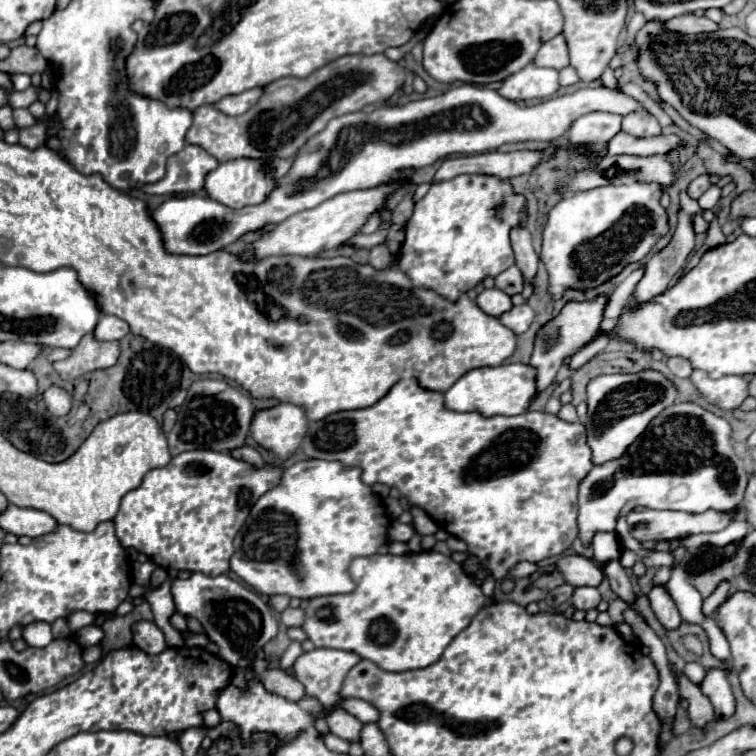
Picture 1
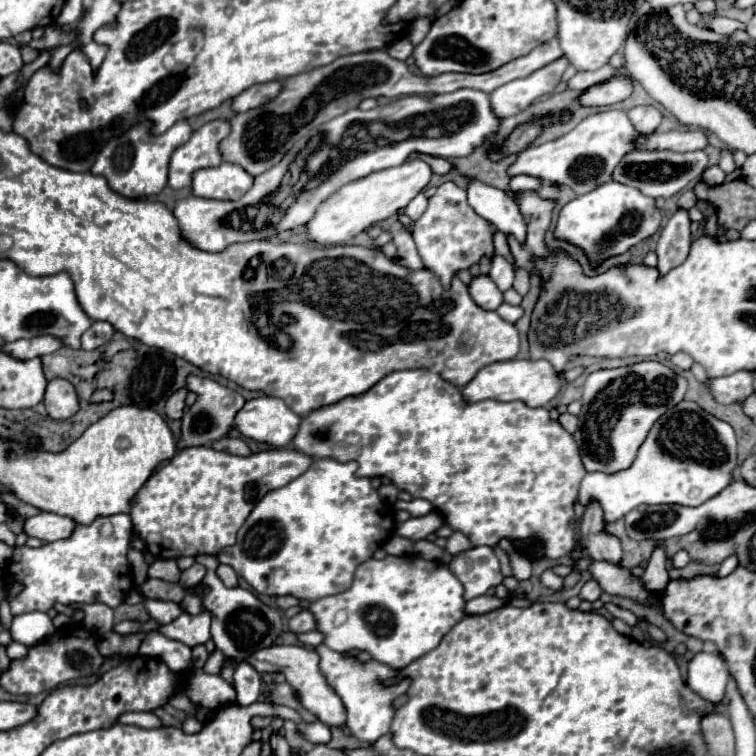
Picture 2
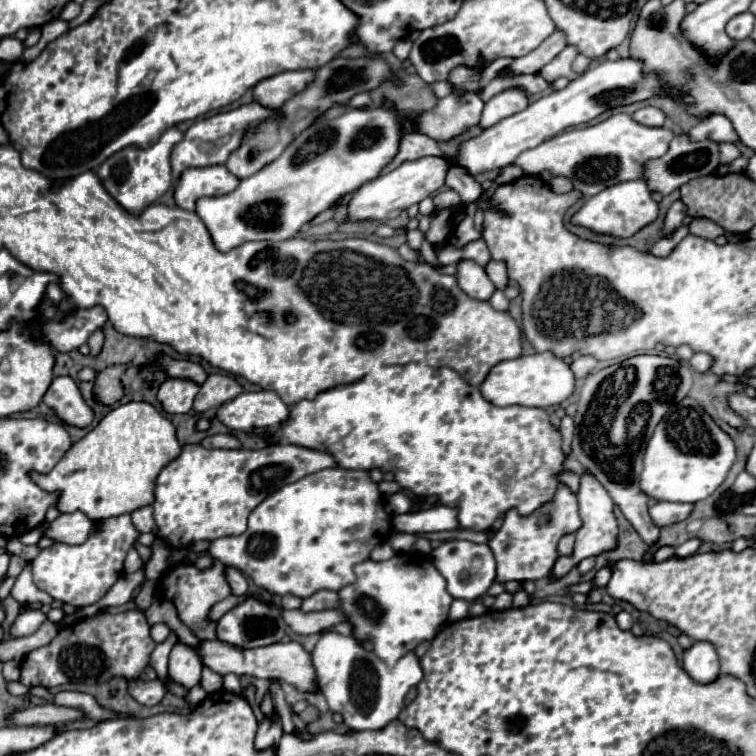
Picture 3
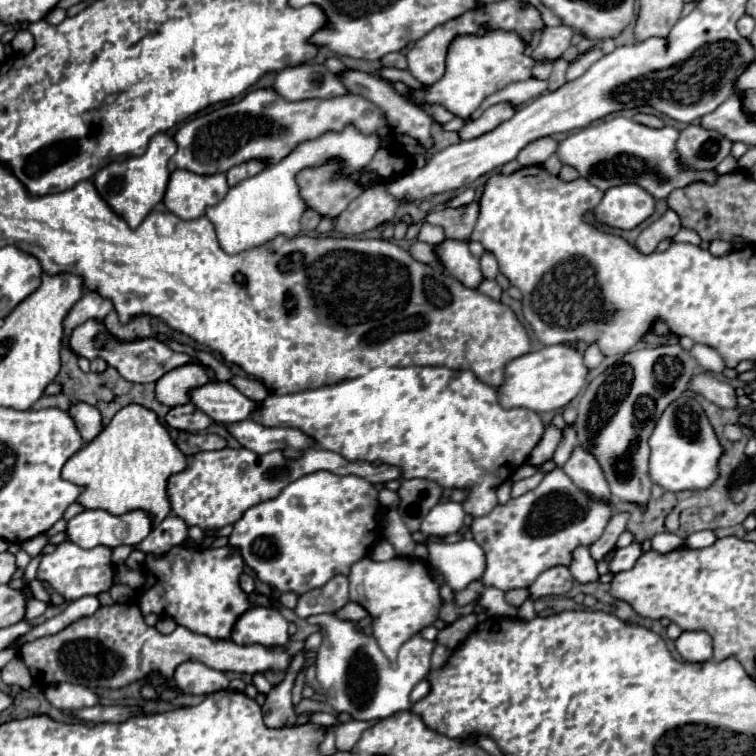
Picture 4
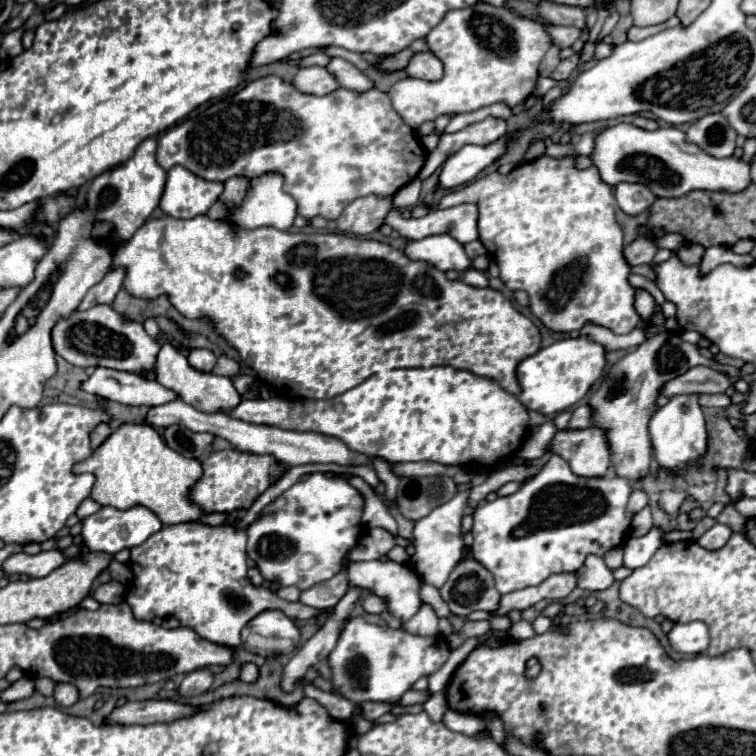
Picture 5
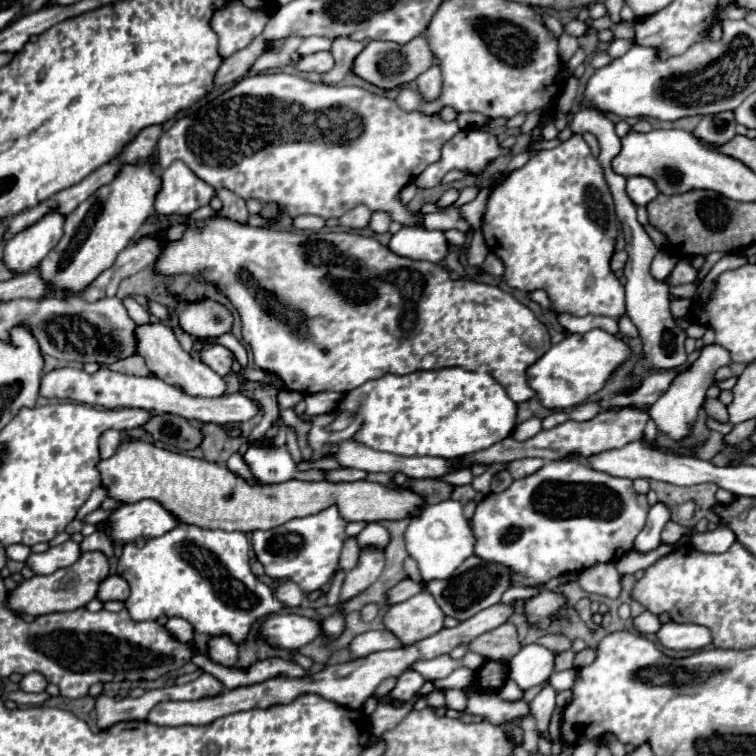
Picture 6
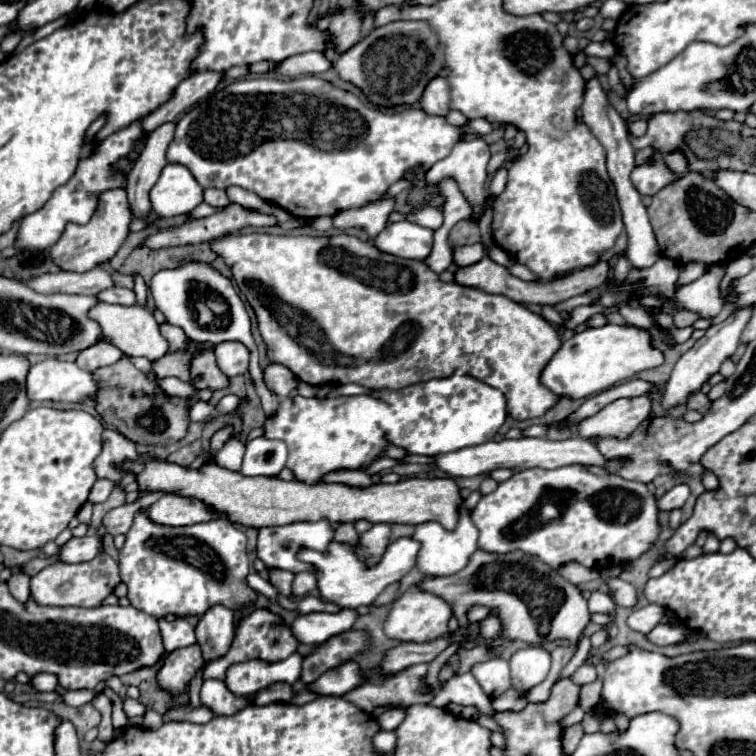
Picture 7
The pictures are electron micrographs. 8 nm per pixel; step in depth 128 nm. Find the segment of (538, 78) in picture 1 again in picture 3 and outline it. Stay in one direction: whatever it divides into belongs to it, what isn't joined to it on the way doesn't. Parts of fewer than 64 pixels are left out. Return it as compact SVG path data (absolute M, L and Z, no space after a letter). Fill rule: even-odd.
M566 46L566 48L564 48L552 62L548 62L548 64L540 70L540 74L542 74L548 82L552 82L552 80L556 80L556 78L560 78L560 76L566 76L568 80L578 78L580 74L572 70L572 62L574 62L576 54L578 54L576 48ZM504 90L504 92L496 94L490 102L486 102L478 126L490 128L492 124L524 110L526 106L528 106L528 96L524 90Z

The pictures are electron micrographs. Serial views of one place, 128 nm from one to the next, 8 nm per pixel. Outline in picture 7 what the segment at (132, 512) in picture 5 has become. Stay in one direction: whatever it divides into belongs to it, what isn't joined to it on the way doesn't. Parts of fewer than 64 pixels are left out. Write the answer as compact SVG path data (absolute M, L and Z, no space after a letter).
M166 494L158 502L150 506L148 516L166 526L188 526L188 524L200 524L208 520L222 518L220 512L212 512L212 508L204 508L200 500L192 500L188 496L176 496Z

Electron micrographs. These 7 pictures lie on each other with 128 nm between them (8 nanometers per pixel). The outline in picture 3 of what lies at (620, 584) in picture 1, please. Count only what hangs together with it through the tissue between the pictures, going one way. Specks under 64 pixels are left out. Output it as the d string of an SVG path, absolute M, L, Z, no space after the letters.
M584 472L580 476L580 488L578 488L578 504L580 504L580 516L582 516L582 528L576 532L576 546L574 546L574 554L572 556L560 556L552 568L552 578L558 580L562 576L566 576L580 560L588 558L588 556L596 556L600 552L612 550L616 544L616 534L618 534L618 526L616 526L616 518L614 518L614 502L608 496L608 490L590 474Z

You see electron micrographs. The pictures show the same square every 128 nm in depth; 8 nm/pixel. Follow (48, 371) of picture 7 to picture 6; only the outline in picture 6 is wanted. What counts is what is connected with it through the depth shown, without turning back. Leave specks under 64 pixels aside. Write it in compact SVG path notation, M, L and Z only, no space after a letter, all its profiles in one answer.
M56 368L40 378L40 396L44 398L60 398L60 400L72 400L92 406L104 406L104 408L142 408L142 410L154 410L158 414L170 412L184 416L186 420L198 420L202 424L226 424L226 422L244 422L256 416L258 408L256 404L246 398L244 394L224 394L218 398L198 398L188 396L186 392L180 392L180 388L172 388L170 384L164 384L160 378L136 378L126 376L120 372L112 372L108 368L100 368L94 374L86 374L78 368Z

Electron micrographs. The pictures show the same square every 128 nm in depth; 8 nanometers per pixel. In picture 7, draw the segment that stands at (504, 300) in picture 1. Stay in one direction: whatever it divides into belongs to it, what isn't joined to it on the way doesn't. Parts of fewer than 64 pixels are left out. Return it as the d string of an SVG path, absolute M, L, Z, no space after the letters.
M408 220L392 222L376 236L374 244L392 256L424 260L432 248L432 230Z

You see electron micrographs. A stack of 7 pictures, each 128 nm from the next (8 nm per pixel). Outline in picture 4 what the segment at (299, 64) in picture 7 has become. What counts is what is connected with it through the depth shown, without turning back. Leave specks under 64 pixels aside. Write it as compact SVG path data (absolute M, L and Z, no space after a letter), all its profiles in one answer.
M348 68L348 72L344 72L344 76L340 76L340 82L348 88L350 94L364 96L366 100L378 104L384 110L384 114L386 114L390 126L394 128L394 132L404 132L404 134L414 136L424 148L432 146L432 138L430 138L430 128L432 128L432 122L434 122L432 116L426 114L424 110L420 110L418 106L410 104L408 100L404 100L400 94L396 94L394 88L388 82L384 82L384 80L372 76L372 74L366 74L362 70L354 70L354 68Z

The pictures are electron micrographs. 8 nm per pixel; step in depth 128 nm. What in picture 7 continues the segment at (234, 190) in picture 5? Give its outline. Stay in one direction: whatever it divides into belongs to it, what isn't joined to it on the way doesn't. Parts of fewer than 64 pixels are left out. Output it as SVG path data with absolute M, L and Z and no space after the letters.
M238 204L226 206L222 212L212 216L186 222L172 230L162 230L148 236L144 242L150 248L164 248L176 244L198 244L204 240L214 240L218 236L238 232L242 226L276 226L278 218L272 214L252 214Z

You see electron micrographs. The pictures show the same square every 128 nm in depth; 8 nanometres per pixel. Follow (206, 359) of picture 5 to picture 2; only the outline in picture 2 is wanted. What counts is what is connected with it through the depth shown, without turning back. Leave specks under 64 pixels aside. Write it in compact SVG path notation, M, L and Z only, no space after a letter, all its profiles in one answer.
M180 388L180 392L174 392L168 398L168 404L166 404L166 416L168 418L182 418L182 412L186 406L186 396L188 396L188 390Z

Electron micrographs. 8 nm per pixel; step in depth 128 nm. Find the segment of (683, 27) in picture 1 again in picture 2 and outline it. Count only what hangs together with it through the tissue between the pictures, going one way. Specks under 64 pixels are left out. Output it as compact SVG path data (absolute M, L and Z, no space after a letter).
M724 16L704 18L702 24L704 24L704 28L710 28L710 30L714 30L714 32L718 32L718 34L726 34L726 36L730 36L730 34L736 32L736 30L744 30L744 28L746 28L744 22L734 20L734 18L724 18Z

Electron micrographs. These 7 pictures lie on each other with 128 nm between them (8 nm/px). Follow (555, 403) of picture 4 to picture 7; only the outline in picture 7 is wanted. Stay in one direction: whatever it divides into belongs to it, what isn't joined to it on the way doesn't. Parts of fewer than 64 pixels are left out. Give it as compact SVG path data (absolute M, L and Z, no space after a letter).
M604 324L574 334L562 344L542 372L542 384L558 396L588 398L610 386L632 378L640 370L656 368L664 362L664 352L652 346L652 334L630 324Z

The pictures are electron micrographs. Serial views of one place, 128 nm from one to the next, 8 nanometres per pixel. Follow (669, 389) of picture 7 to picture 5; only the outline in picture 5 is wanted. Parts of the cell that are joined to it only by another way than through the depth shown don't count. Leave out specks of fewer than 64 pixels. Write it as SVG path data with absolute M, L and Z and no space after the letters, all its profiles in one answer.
M698 394L672 396L666 406L656 410L648 428L650 428L652 450L658 464L672 468L678 474L684 470L686 462L698 462L706 452L706 426L704 426L702 408L698 404Z

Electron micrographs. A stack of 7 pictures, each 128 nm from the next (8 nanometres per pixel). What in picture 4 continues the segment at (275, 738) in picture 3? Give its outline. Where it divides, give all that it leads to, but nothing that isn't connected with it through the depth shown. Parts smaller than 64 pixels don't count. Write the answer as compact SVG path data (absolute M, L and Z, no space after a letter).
M300 650L290 666L286 668L286 676L280 684L276 684L270 694L266 696L266 702L262 706L264 710L264 722L270 728L280 728L280 726L294 726L296 724L296 712L292 708L292 688L296 682L296 676L304 668L306 660L306 650Z

